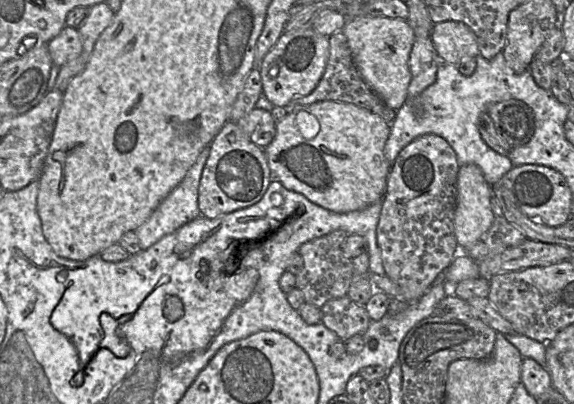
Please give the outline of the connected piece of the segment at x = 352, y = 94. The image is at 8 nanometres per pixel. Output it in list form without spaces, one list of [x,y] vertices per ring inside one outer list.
[[[338,31],[328,37],[328,39],[329,58],[321,80],[317,87],[309,95],[296,98],[290,105],[288,105],[286,107],[287,112],[293,109],[293,105],[308,106],[319,101],[339,101],[351,103],[358,107],[367,109],[380,116],[388,124],[391,124],[396,117],[397,110],[393,110],[388,107],[364,82],[355,66],[350,47],[344,33],[342,31]]]

